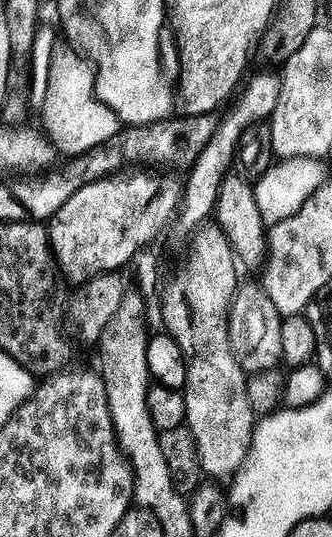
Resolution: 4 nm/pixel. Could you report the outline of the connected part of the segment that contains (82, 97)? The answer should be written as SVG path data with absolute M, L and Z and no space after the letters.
M45 24L36 29L32 41L31 96L37 100L45 98L44 129L54 141L60 145L65 144L68 152L77 158L87 152L96 151L97 146L107 143L115 136L117 138L121 121L97 98L94 67L70 46L60 29L57 26L56 28Z

